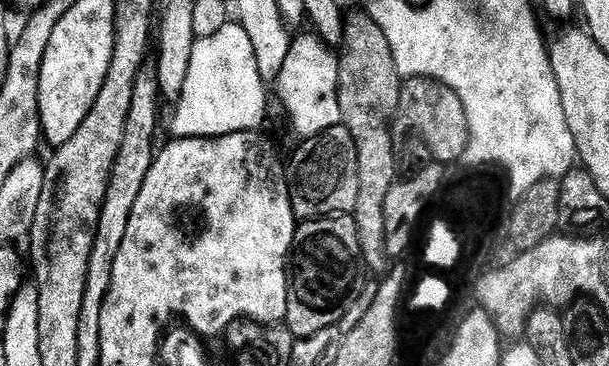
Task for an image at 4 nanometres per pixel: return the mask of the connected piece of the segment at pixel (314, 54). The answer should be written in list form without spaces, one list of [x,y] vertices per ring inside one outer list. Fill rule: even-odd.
[[[314,35],[300,37],[291,42],[286,55],[286,63],[282,63],[282,71],[276,77],[274,88],[280,96],[280,101],[284,104],[284,109],[292,113],[296,109],[296,114],[292,117],[292,125],[296,128],[297,138],[317,137],[319,133],[325,133],[327,129],[332,129],[341,124],[340,104],[338,103],[338,91],[340,90],[340,63],[335,56],[329,54],[329,48]]]

